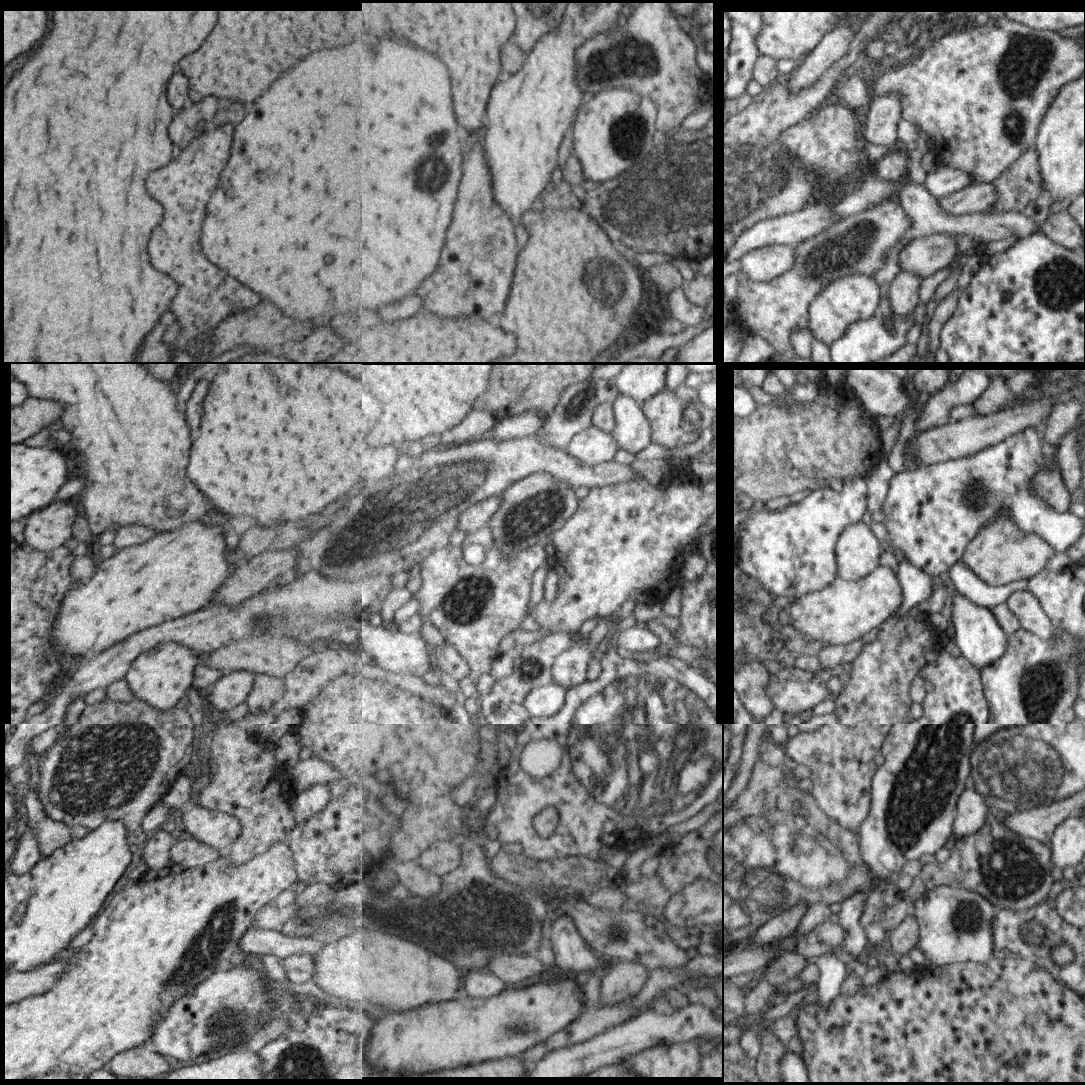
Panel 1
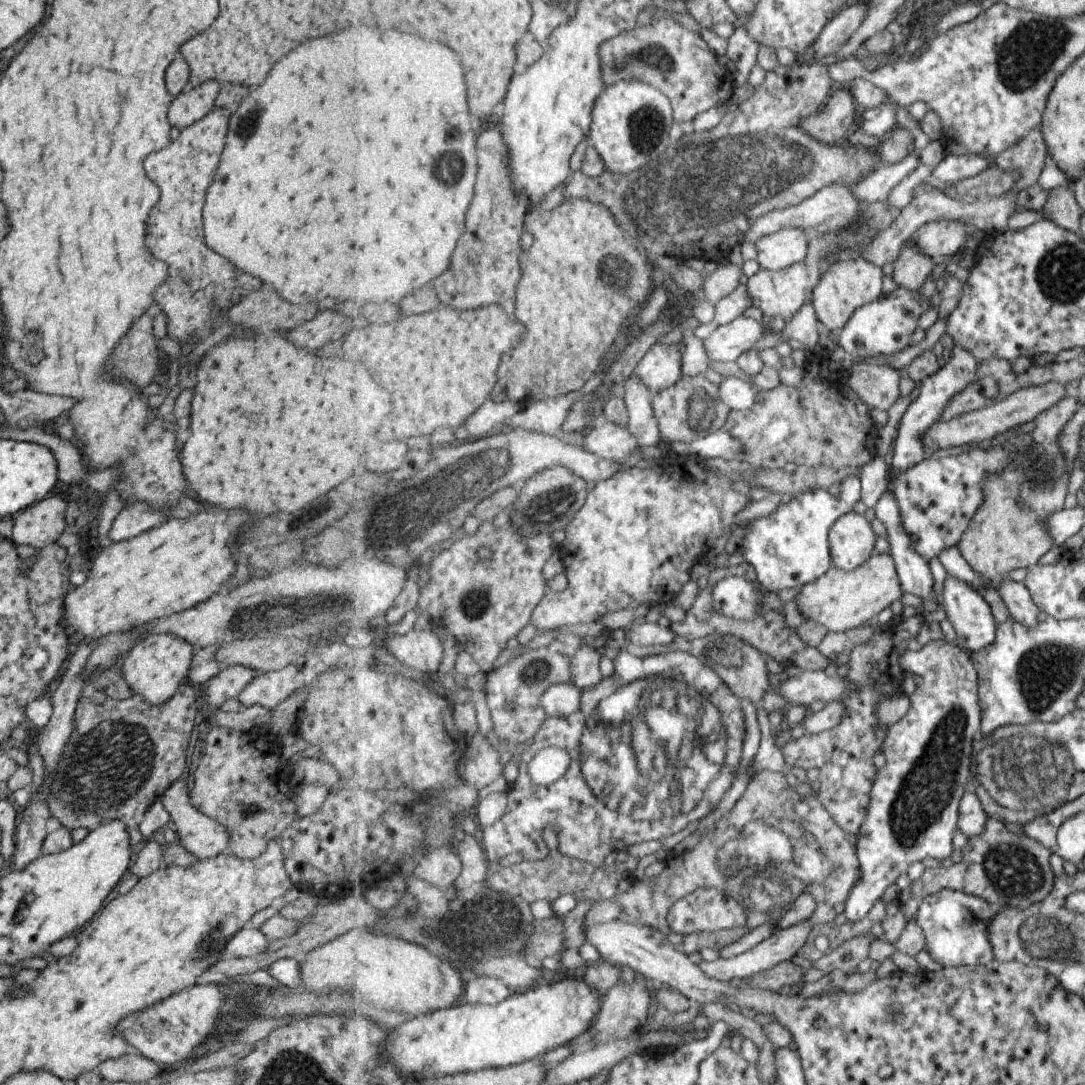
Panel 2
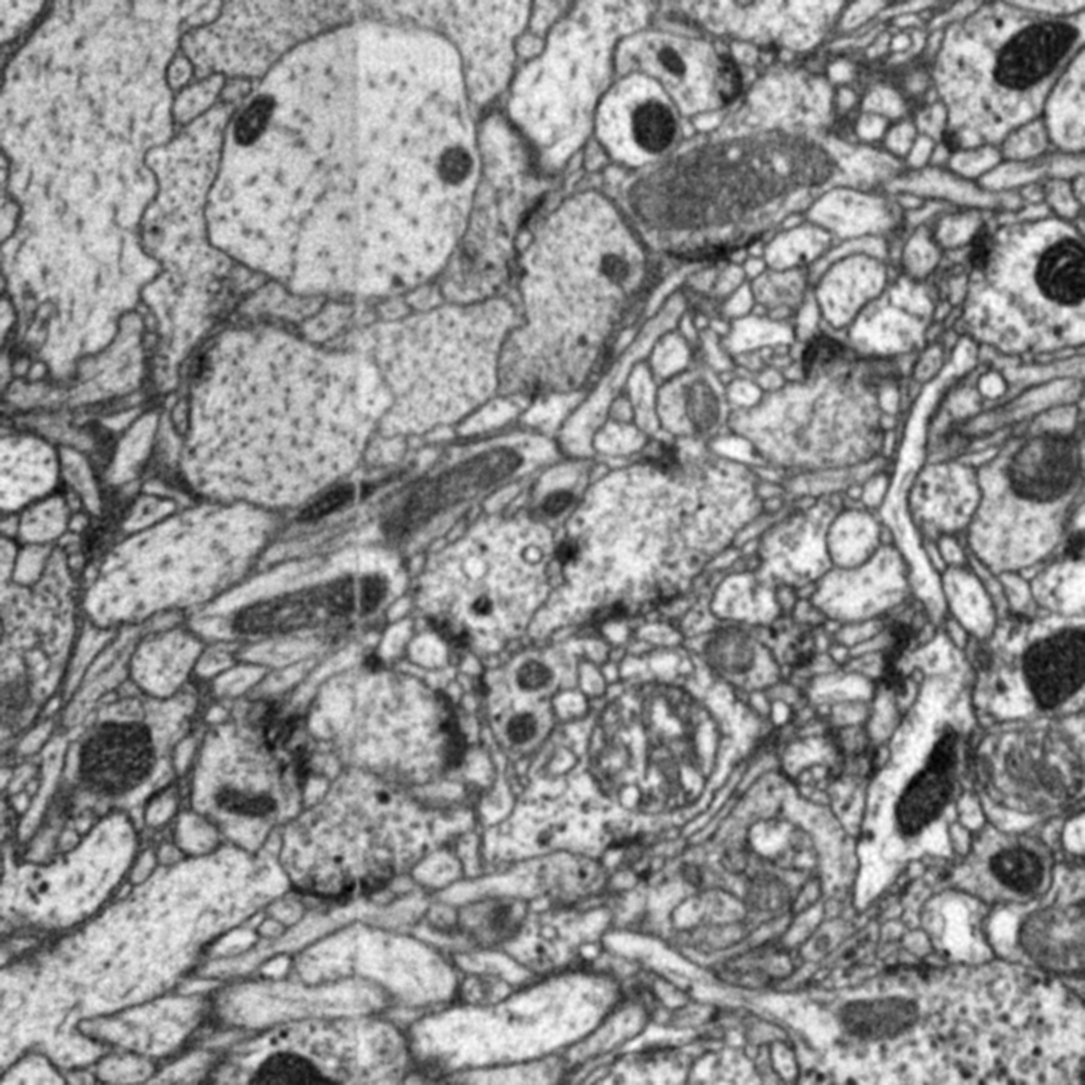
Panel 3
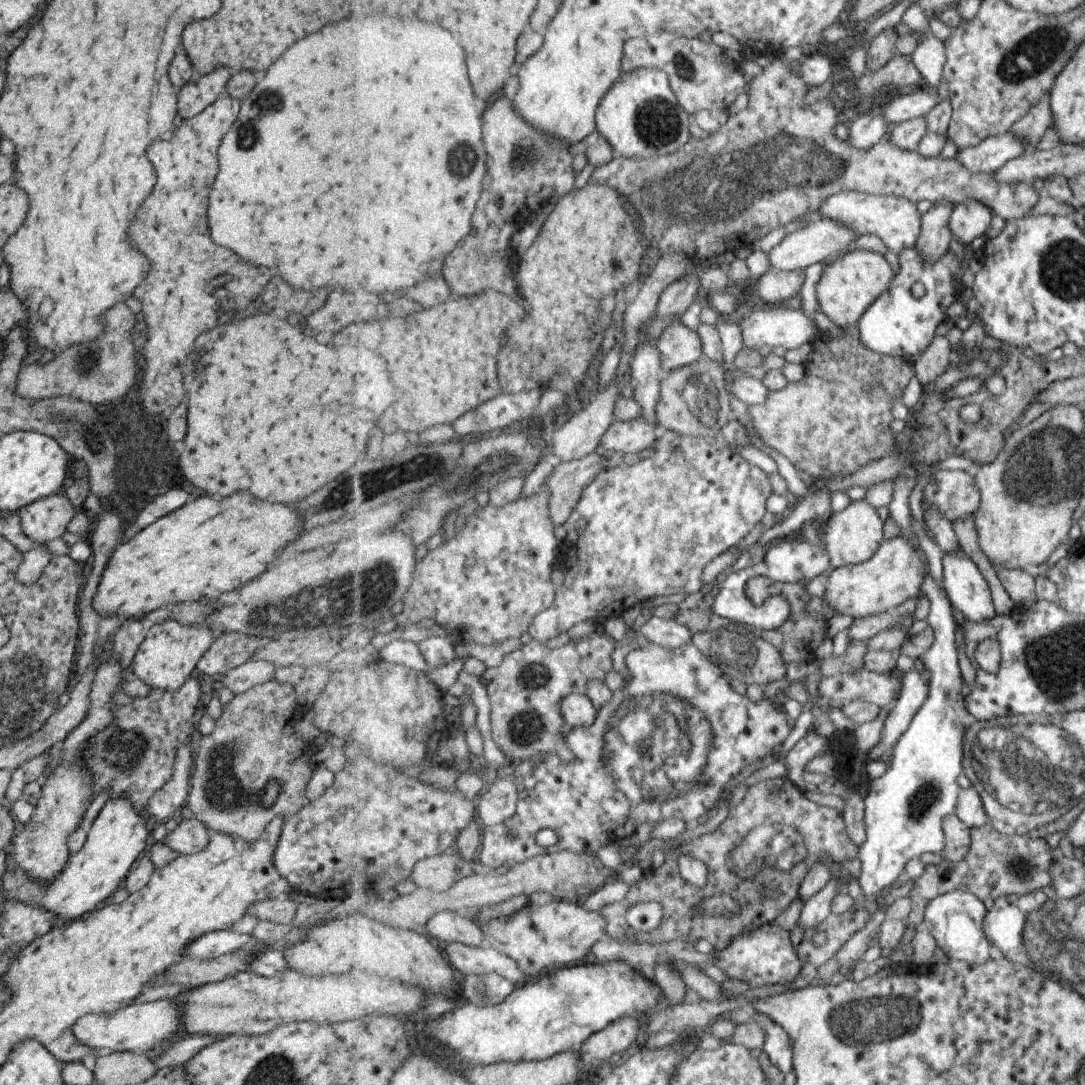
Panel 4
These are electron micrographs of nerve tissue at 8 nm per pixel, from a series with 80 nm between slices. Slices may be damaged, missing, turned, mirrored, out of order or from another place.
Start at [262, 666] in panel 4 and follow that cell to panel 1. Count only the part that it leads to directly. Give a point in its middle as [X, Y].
[231, 690]

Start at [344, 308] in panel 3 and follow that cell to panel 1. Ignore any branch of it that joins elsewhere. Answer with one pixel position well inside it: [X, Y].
[324, 343]

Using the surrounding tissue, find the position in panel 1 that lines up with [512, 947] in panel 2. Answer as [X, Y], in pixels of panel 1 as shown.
[510, 938]

